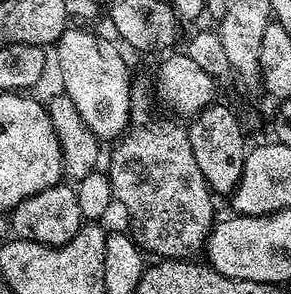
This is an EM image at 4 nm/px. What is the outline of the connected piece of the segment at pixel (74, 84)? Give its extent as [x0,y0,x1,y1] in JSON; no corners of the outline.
[54,25,134,141]

